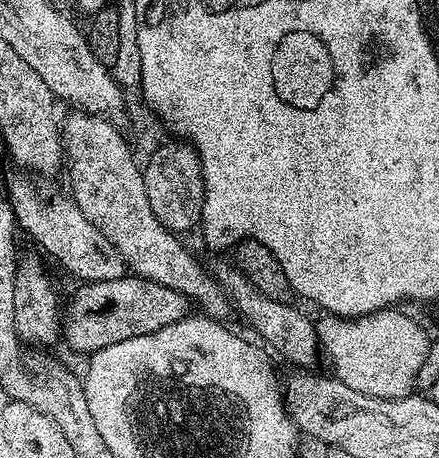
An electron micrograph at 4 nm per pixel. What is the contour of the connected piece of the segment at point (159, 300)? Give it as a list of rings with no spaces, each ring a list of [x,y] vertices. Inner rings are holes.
[[[126,275],[119,279],[91,281],[80,288],[70,299],[69,306],[63,309],[63,341],[84,355],[111,347],[111,343],[119,343],[123,339],[159,331],[159,327],[167,327],[191,313],[189,298],[143,277]]]

